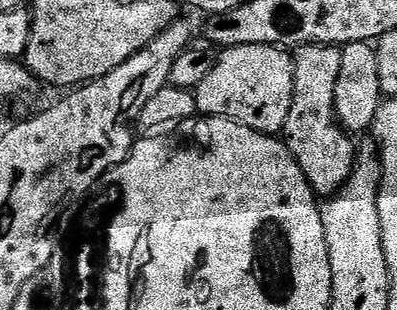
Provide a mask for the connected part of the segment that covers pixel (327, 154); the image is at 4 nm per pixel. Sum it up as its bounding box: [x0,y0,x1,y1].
[282,46,358,196]

